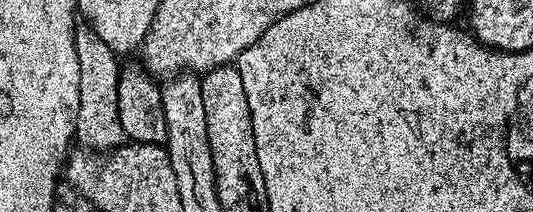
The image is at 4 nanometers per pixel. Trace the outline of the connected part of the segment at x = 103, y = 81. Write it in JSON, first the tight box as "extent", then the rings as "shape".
{"extent":[74,24,124,152],"shape":[[[85,24],[75,25],[74,43],[76,44],[76,61],[80,64],[80,98],[74,120],[77,141],[85,149],[95,152],[117,150],[124,142],[118,115],[119,55],[112,48],[108,48],[108,44],[100,40],[100,36],[96,36],[91,26]]]}

